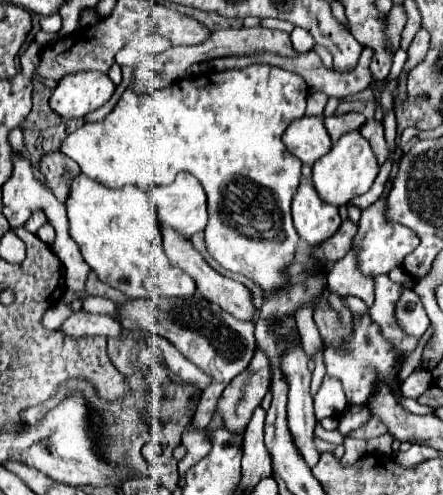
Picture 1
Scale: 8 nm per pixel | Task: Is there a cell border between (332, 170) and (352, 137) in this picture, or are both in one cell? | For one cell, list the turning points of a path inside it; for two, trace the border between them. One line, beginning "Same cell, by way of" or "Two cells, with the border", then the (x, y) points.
Same cell, by way of (344, 150)

